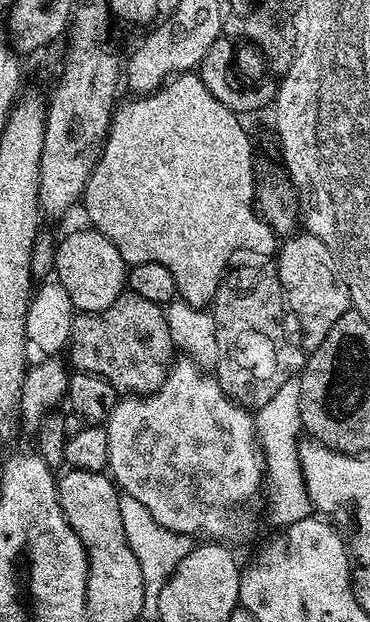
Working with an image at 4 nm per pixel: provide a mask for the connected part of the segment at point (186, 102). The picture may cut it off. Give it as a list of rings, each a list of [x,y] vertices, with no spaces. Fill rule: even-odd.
[[[189,72],[175,75],[154,93],[136,96],[131,100],[133,102],[121,101],[113,109],[112,123],[108,125],[108,137],[104,140],[104,149],[100,152],[96,170],[88,177],[88,182],[84,186],[82,207],[84,206],[89,220],[92,221],[89,222],[91,229],[102,232],[102,236],[106,236],[106,240],[110,240],[110,244],[114,244],[114,248],[118,248],[125,264],[156,261],[170,270],[176,285],[176,293],[183,301],[190,303],[191,306],[211,307],[212,297],[216,294],[220,281],[224,279],[224,275],[229,269],[228,261],[239,250],[249,250],[252,254],[269,254],[269,256],[275,255],[278,250],[276,231],[258,213],[258,181],[256,182],[256,166],[252,163],[252,142],[248,139],[243,124],[240,123],[243,122],[241,115],[226,108],[226,104],[222,104],[222,100],[214,100],[214,96],[210,96],[206,84],[202,84],[199,73]]]

